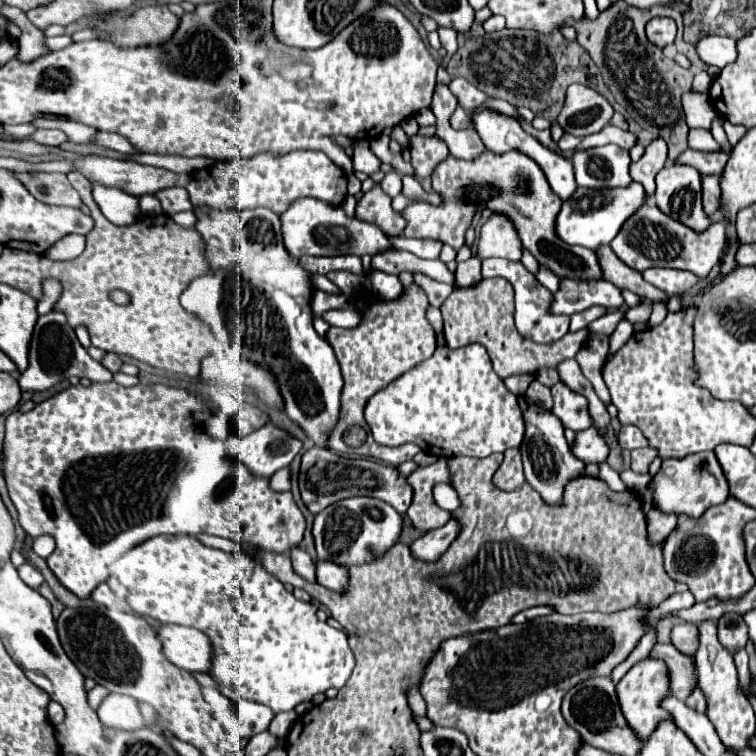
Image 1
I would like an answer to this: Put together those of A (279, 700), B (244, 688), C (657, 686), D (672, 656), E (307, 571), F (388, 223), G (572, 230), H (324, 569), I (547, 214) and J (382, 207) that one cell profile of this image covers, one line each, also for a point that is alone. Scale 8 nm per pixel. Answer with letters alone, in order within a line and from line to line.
A B
C
D
E
F J
G
H
I

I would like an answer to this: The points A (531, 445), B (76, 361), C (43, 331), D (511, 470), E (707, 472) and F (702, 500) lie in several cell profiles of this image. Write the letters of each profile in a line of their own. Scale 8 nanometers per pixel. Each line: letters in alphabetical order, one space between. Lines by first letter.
A
B C
D
E F

